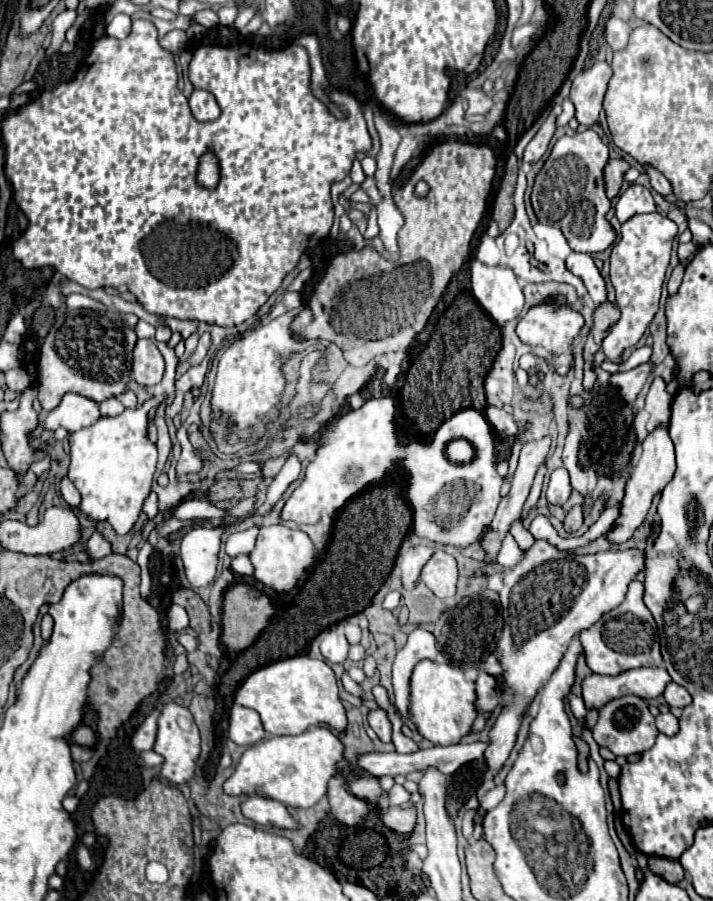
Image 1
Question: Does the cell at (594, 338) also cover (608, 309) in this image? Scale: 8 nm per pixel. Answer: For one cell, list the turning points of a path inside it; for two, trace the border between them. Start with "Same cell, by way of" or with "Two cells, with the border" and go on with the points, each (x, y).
Same cell, by way of (600, 324)

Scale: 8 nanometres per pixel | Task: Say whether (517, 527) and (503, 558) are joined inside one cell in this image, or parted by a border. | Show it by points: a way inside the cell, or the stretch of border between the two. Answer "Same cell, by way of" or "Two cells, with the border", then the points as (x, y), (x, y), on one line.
Two cells, with the border (509, 534), (512, 535), (512, 537), (514, 537), (516, 543), (519, 545), (520, 549), (524, 552), (524, 554)

